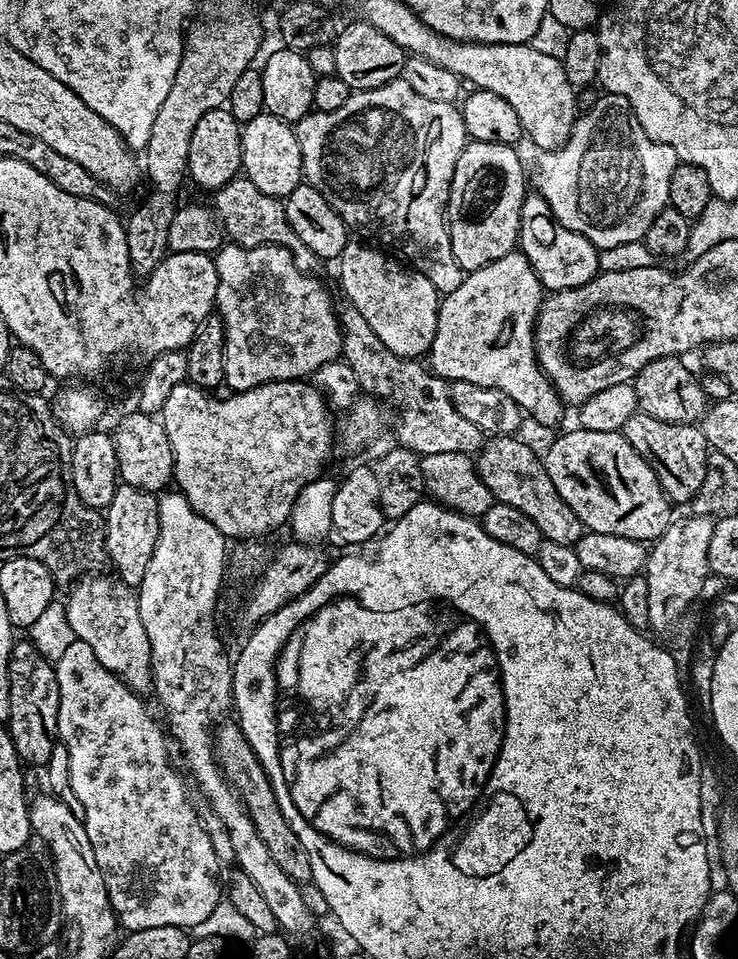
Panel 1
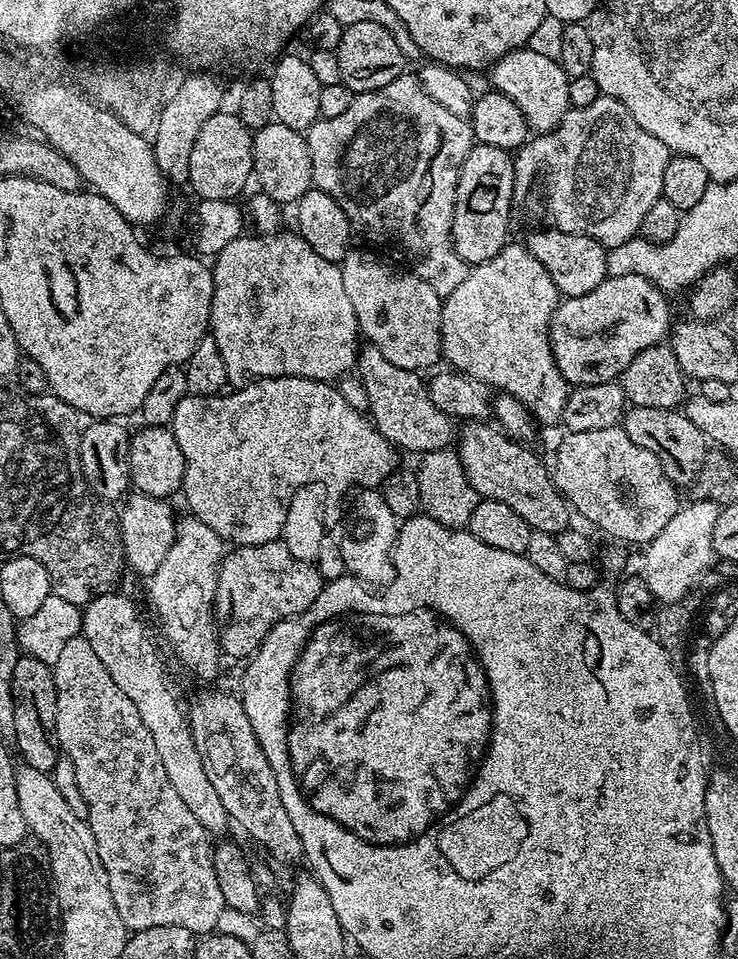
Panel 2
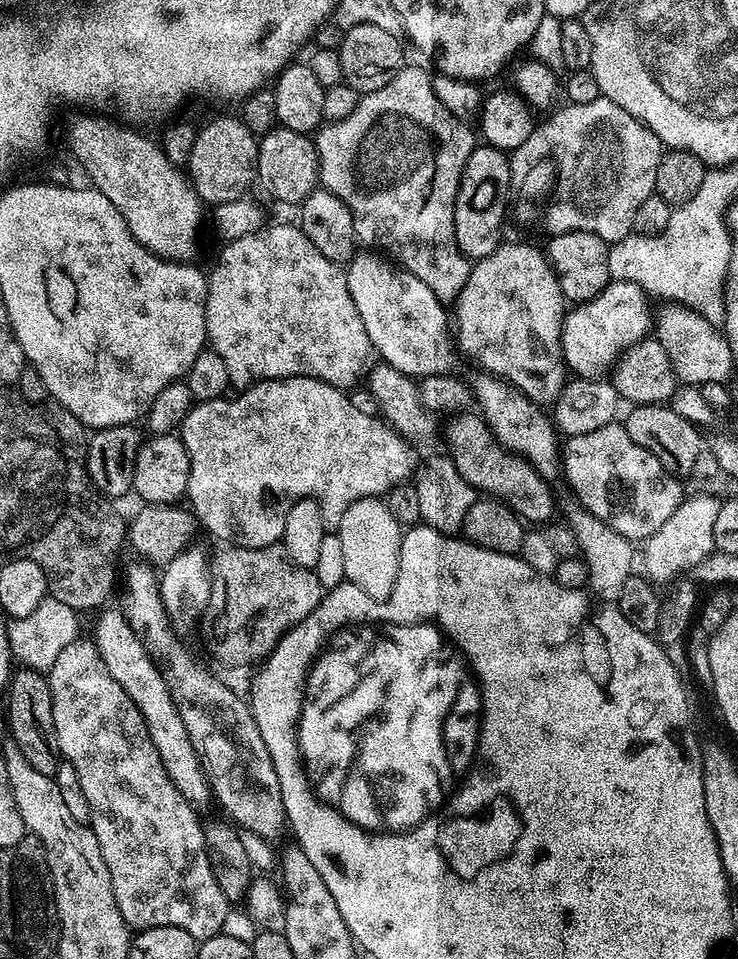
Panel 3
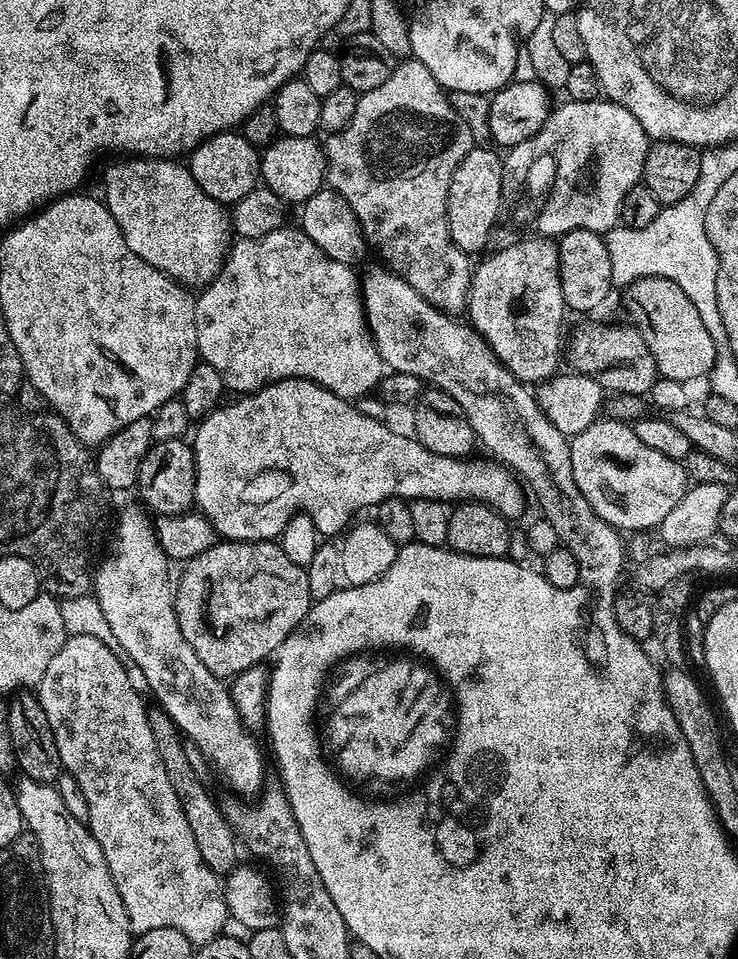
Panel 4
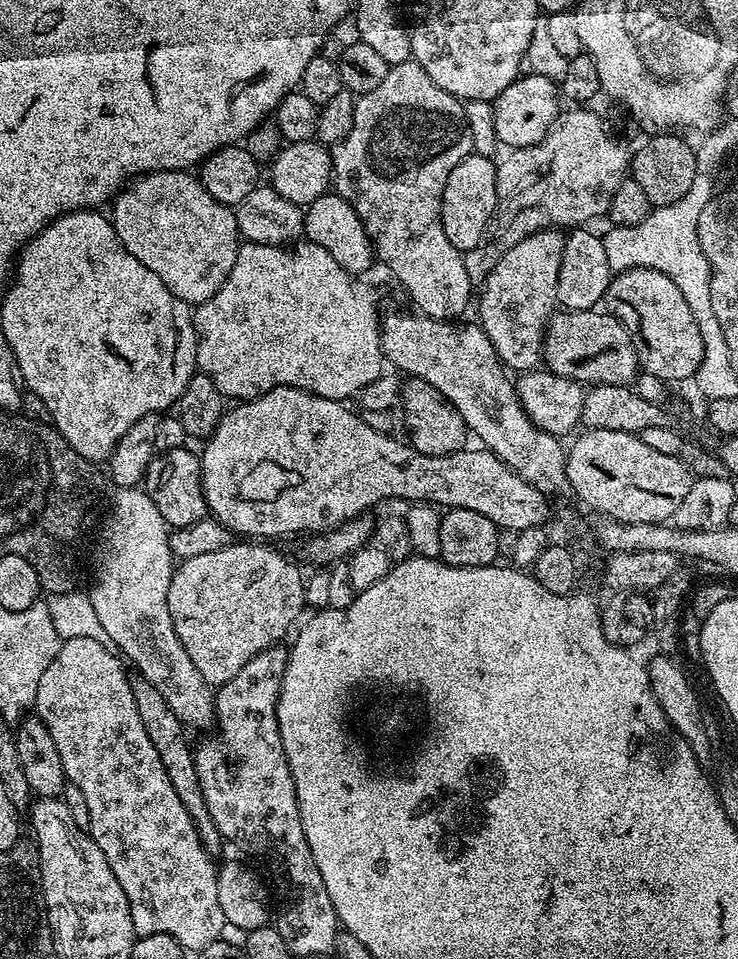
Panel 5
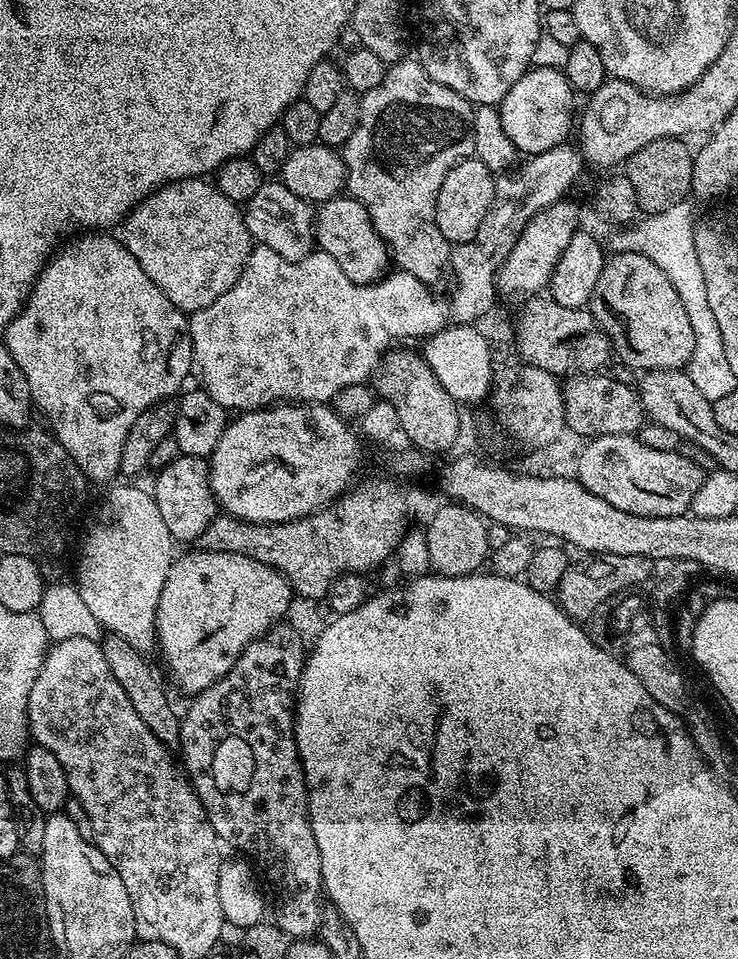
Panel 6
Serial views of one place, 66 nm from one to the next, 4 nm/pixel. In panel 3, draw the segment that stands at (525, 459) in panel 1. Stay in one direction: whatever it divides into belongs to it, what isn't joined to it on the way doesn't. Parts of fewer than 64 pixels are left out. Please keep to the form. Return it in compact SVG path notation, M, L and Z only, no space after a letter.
M465 410L449 417L448 425L444 428L444 440L448 443L446 452L457 467L458 474L469 486L489 497L503 500L521 521L551 521L552 486L539 476L533 466L523 457L505 451L503 446L497 444L490 429L475 411Z

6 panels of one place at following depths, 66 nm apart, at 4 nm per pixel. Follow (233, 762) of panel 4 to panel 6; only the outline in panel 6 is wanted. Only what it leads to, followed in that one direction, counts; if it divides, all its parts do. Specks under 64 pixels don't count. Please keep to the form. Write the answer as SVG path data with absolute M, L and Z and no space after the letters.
M124 482L105 498L96 521L89 526L80 544L74 585L101 629L148 654L157 647L158 598L162 586L166 586L166 574L170 574L174 541L166 522L162 522L162 514L158 514L155 495L128 484Z

